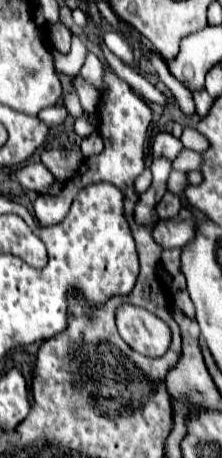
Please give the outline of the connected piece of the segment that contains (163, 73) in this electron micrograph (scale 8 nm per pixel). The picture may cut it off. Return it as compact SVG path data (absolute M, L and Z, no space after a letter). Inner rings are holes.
M152 56L150 59L159 78L164 82L167 88L170 89L172 94L174 94L181 110L186 115L193 115L195 113L195 105L191 93L169 73L167 67L159 58Z

